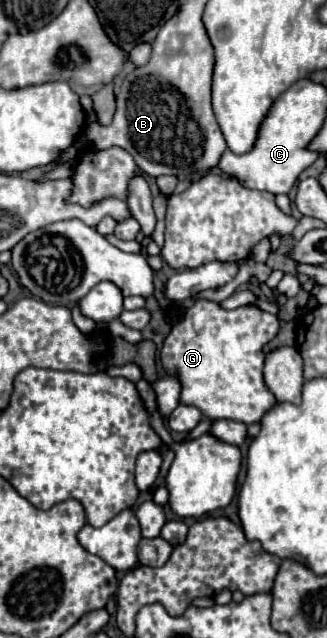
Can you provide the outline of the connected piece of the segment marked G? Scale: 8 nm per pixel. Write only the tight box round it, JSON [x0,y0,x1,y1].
[161,299,279,425]

